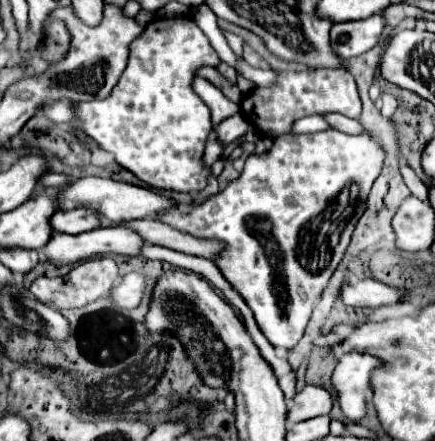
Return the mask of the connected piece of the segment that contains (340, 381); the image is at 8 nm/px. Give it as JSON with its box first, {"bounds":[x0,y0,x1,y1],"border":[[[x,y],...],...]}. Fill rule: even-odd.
{"bounds":[331,353,383,421],"border":[[[345,353],[333,375],[331,383],[337,391],[339,407],[343,415],[351,421],[361,421],[367,415],[367,405],[371,401],[371,371],[383,367],[381,359],[367,353]],[[367,389],[367,391],[363,391]]]}

